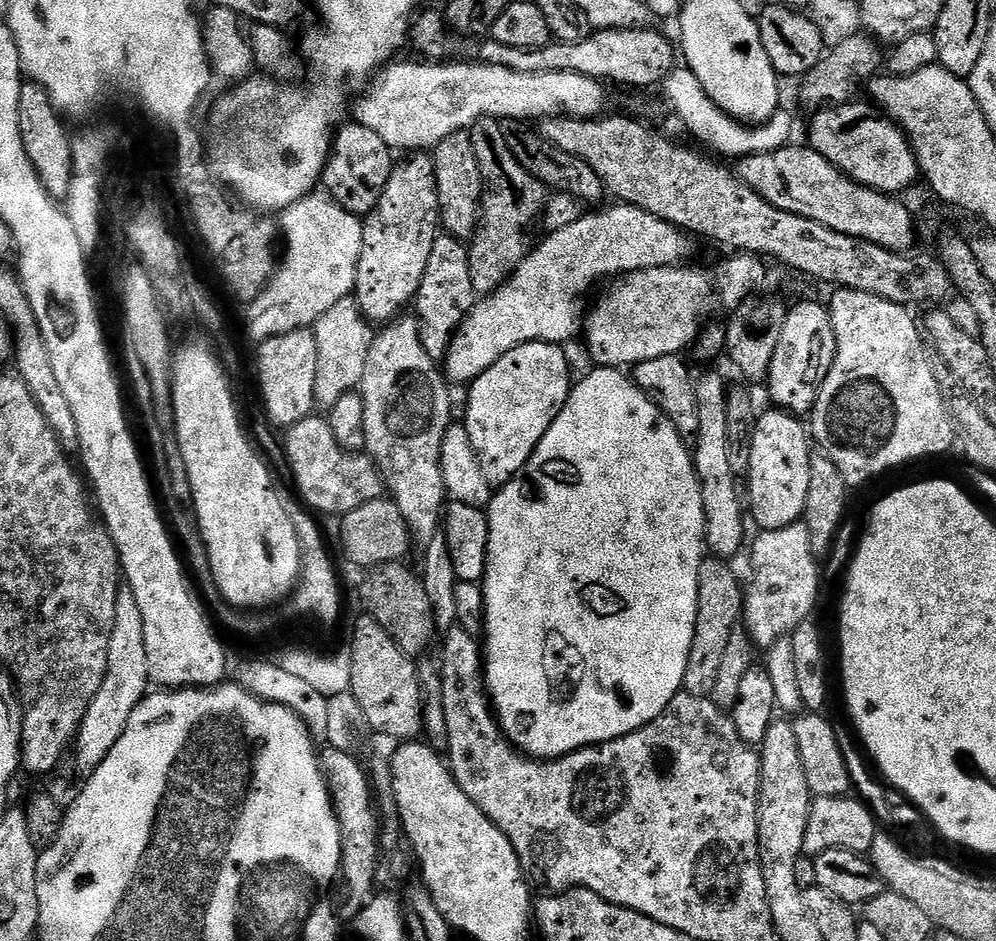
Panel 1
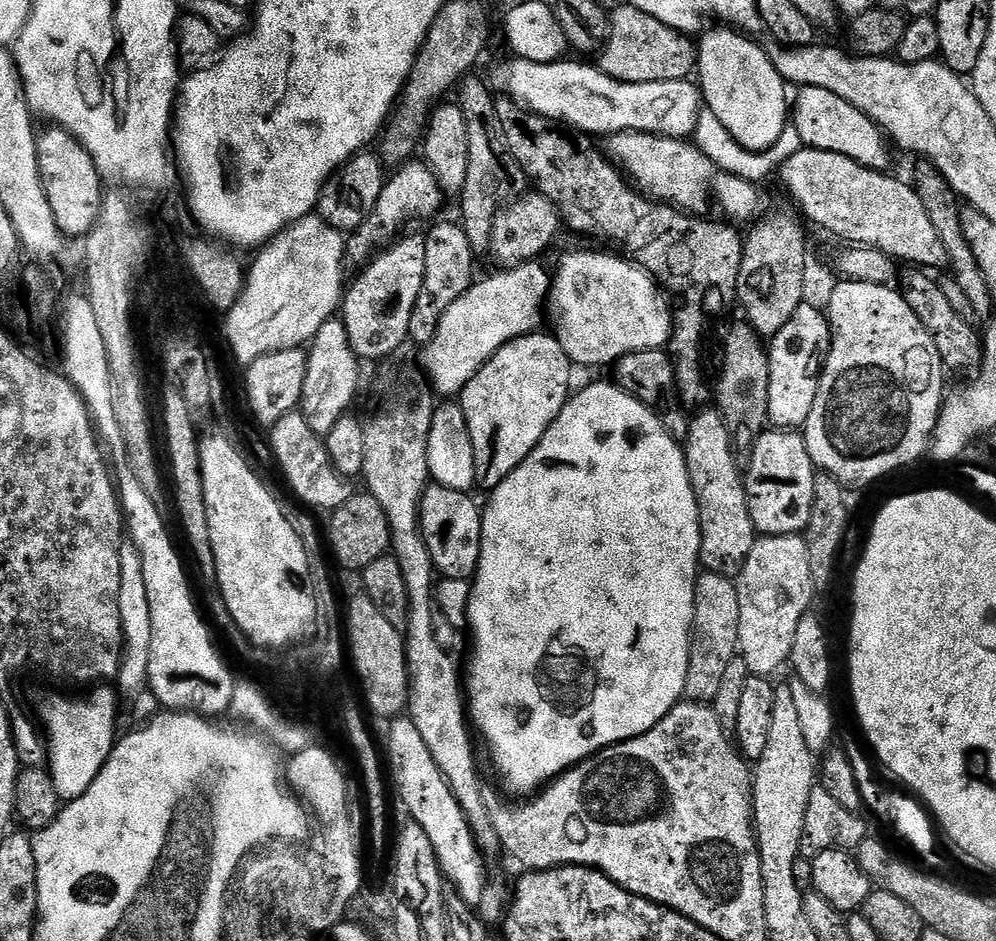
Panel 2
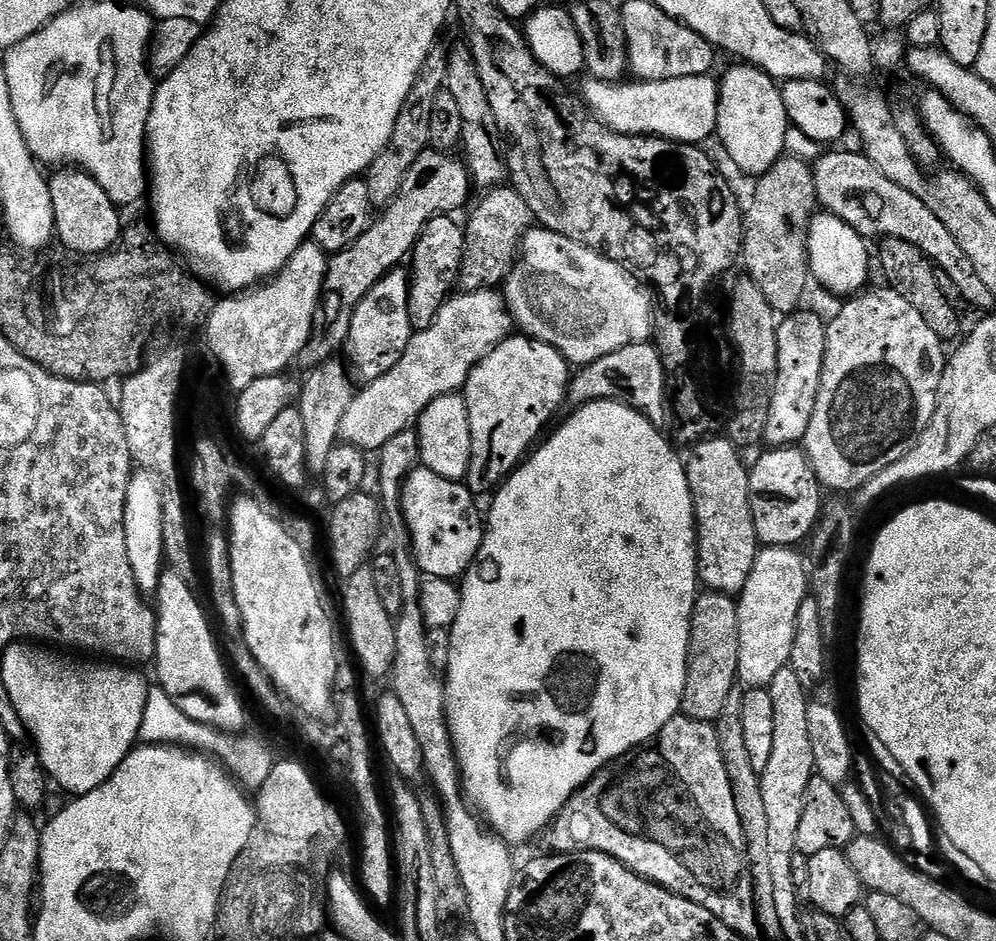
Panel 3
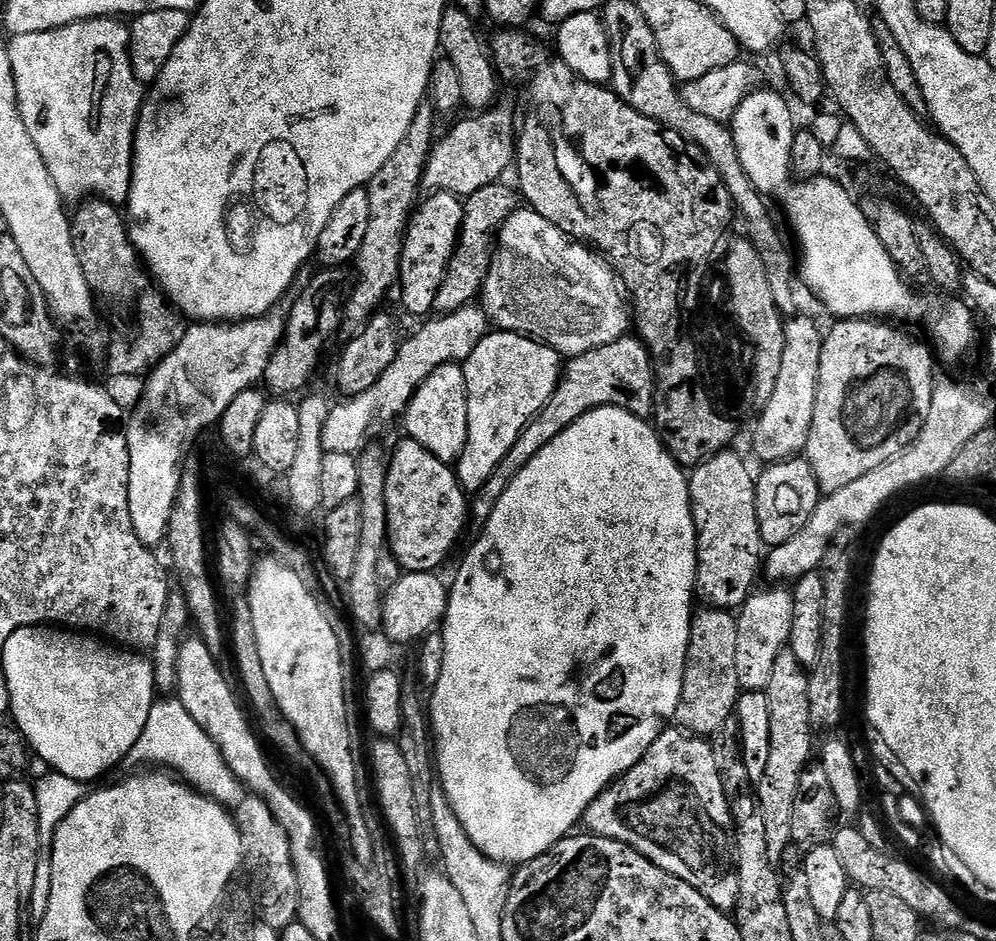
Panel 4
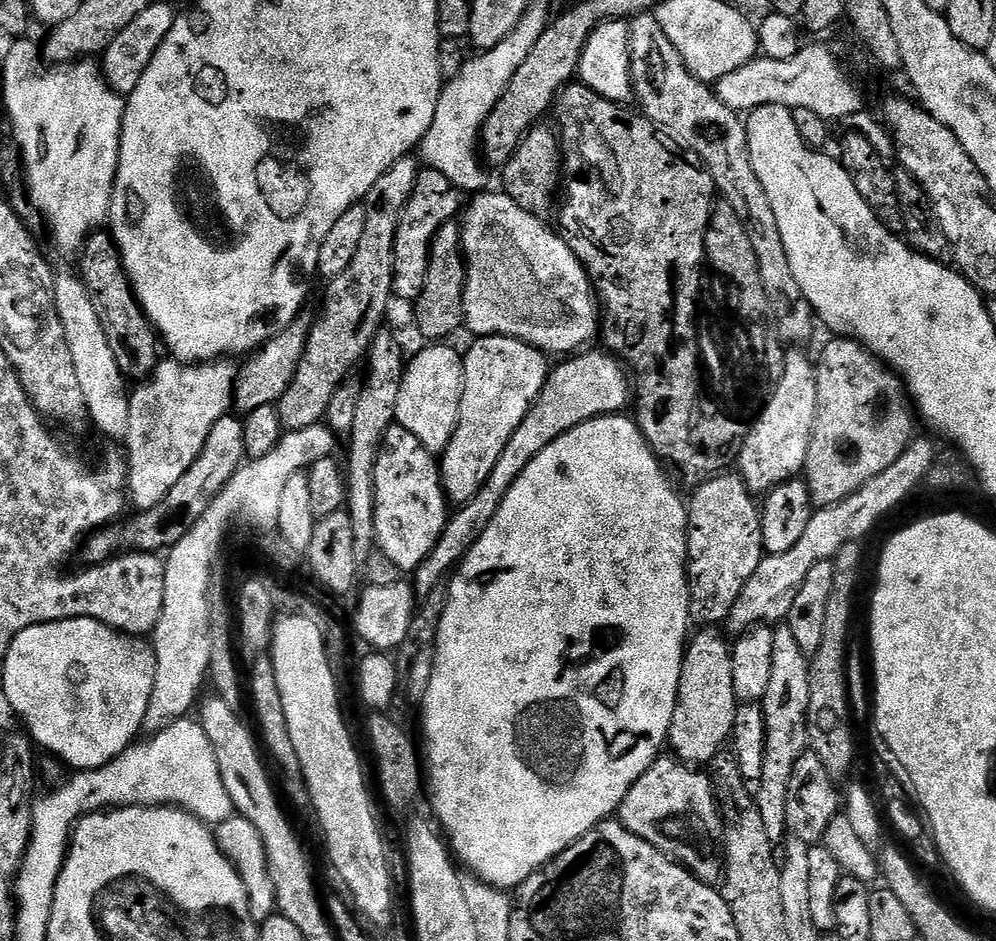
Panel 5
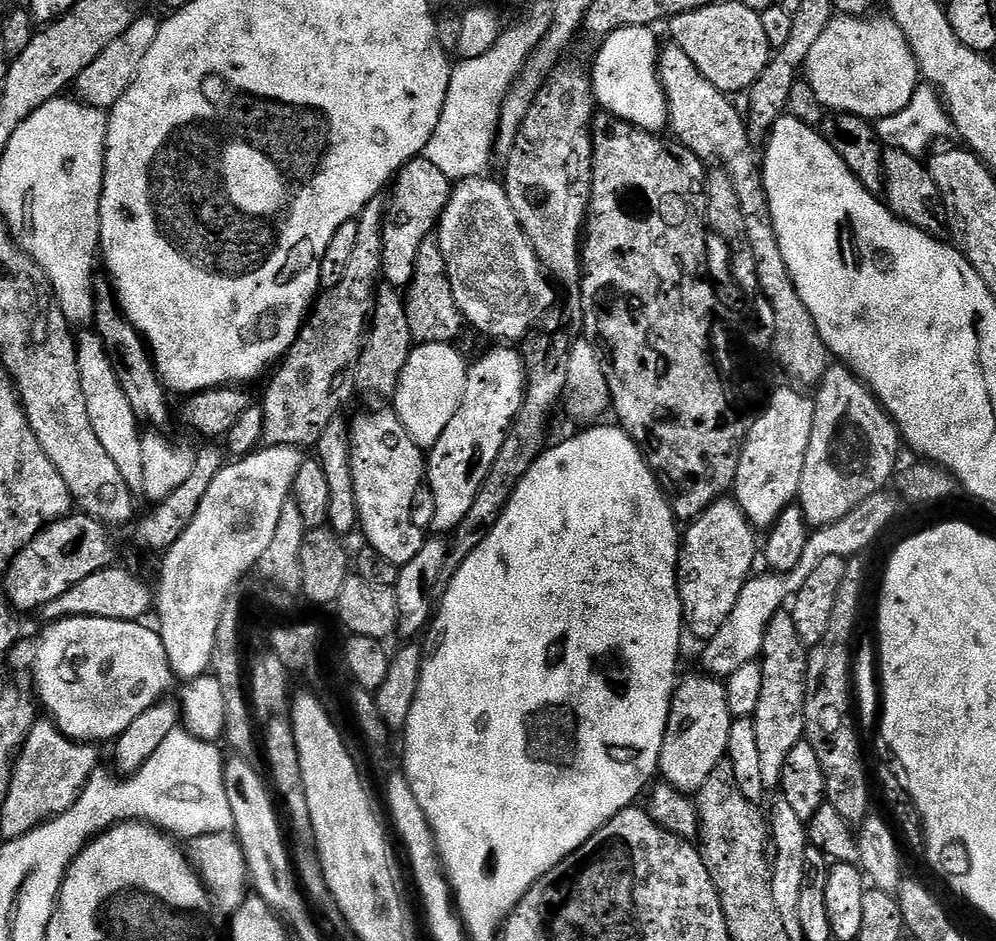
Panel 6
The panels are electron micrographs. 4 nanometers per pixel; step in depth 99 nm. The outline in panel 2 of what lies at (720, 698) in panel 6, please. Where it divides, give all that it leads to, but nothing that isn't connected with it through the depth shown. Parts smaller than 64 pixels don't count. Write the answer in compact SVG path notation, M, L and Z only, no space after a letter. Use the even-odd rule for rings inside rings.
M704 570L696 578L696 609L692 619L692 649L688 655L684 696L697 704L708 704L722 684L730 662L737 657L739 601L736 580Z

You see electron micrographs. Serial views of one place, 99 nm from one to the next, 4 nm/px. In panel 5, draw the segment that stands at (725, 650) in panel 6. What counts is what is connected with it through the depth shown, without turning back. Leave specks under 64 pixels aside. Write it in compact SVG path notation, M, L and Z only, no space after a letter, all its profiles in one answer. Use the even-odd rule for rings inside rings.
M916 442L911 455L902 453L898 462L894 462L894 466L878 474L878 478L870 478L870 482L866 482L866 486L850 494L850 498L825 508L816 508L812 513L810 526L806 526L806 531L795 544L794 550L786 550L786 554L765 555L758 570L754 570L754 574L750 577L750 582L742 586L742 594L738 594L738 602L734 602L734 610L728 615L727 631L743 634L749 628L772 626L787 618L790 606L794 606L794 597L798 594L806 574L810 574L810 570L818 566L818 562L832 560L836 553L842 550L842 546L863 541L862 533L868 530L868 525L872 524L885 508L892 507L892 504L908 492L908 488L912 487L917 477L920 477L927 468L929 460L931 449L928 444Z

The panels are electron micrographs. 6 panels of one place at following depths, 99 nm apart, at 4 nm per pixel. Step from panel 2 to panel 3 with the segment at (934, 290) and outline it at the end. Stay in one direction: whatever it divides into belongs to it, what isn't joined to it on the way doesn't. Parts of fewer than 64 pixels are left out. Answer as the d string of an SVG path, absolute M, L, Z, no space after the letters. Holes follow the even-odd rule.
M886 236L879 241L880 244L880 268L884 271L887 287L893 288L922 318L926 321L926 326L938 334L942 342L955 341L961 335L960 316L956 313L957 305L950 298L944 295L938 278L936 277L937 267L928 259L928 255L918 246L906 242L900 237ZM960 332L960 333L959 333ZM957 335L957 336L956 336ZM956 336L956 337L955 337Z

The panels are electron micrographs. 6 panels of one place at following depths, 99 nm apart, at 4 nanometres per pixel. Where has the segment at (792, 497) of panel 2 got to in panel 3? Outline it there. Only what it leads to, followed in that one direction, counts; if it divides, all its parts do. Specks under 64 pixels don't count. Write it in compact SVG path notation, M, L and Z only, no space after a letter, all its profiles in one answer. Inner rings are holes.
M800 446L787 448L769 447L756 461L751 461L748 481L750 482L750 514L754 514L756 539L761 545L773 548L790 548L816 532L822 511L822 485L814 474L808 454Z

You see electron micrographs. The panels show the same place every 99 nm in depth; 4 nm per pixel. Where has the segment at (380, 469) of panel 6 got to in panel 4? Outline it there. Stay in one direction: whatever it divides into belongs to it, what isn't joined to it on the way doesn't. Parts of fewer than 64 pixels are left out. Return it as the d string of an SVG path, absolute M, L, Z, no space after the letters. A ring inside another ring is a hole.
M404 438L393 452L386 467L386 514L388 515L387 547L404 572L436 572L448 560L452 547L464 532L464 523L470 520L470 500L455 471L444 464L426 446Z

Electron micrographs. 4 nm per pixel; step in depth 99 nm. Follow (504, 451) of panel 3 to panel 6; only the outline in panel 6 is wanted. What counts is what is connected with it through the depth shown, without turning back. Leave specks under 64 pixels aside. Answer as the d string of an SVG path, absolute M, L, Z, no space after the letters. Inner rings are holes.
M496 346L485 356L474 359L468 366L466 378L466 394L462 394L462 406L458 406L458 414L450 418L446 430L442 430L442 438L430 449L426 456L426 484L432 487L432 504L436 507L436 524L442 531L451 533L470 514L470 506L474 506L474 498L478 498L478 490L482 482L490 474L494 462L504 445L504 437L512 429L516 415L524 401L524 391L528 385L528 371L524 365L524 357L512 346Z

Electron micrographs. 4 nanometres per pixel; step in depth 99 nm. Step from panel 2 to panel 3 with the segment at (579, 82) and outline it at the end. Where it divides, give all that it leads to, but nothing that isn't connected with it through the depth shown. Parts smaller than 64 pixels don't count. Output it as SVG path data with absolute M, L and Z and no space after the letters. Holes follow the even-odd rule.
M709 74L632 84L588 78L584 84L583 103L616 132L632 136L661 136L664 140L677 140L679 144L700 146L708 135L711 137L715 133L718 122L720 86L714 77Z

